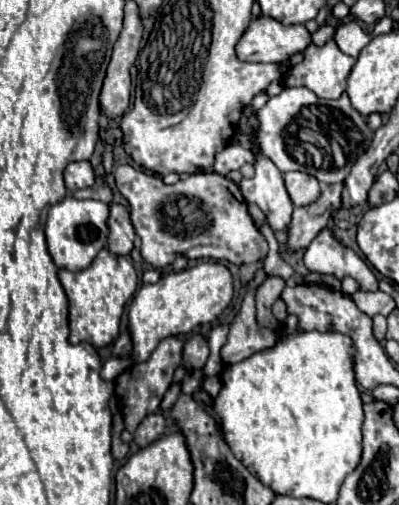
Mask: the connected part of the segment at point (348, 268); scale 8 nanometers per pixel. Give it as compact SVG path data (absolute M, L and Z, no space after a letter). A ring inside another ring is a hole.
M324 227L314 241L304 249L304 259L308 271L334 275L336 279L352 277L358 281L362 291L378 291L378 279L368 269L362 257L358 257L350 247L342 245L328 227Z

